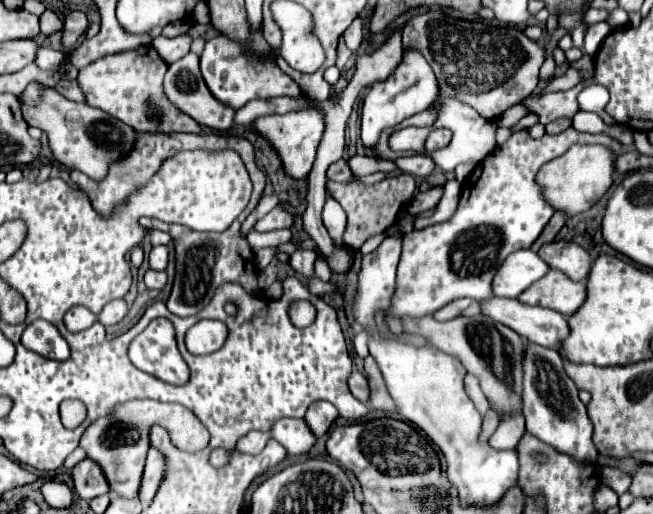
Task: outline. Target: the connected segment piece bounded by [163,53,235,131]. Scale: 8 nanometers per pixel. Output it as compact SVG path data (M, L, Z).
M187 53L183 59L169 65L169 69L165 73L163 89L165 89L167 99L179 111L183 111L185 115L191 115L191 119L195 119L199 125L205 125L205 127L211 127L211 129L217 129L217 131L225 131L225 129L229 129L233 125L235 111L231 107L223 105L221 101L217 101L209 93L203 77L201 77L201 71L199 71L199 57L195 53Z

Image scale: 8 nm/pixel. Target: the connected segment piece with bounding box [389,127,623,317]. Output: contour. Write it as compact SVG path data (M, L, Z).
M569 127L559 135L543 135L541 139L531 139L529 131L521 129L521 131L513 133L511 139L503 147L497 147L491 155L487 155L463 181L461 203L451 221L403 235L403 249L401 249L401 259L399 259L399 267L397 267L397 287L393 293L391 307L389 307L389 315L391 317L401 317L401 315L423 317L423 315L433 315L447 303L461 299L461 297L471 297L475 301L493 297L491 279L493 279L499 263L503 263L503 259L513 251L529 249L555 213L541 197L541 189L535 183L537 171L547 161L561 157L571 145L577 145L577 143L587 143L587 145L601 143L609 151L613 151L615 157L623 151L623 145L617 139L609 137L607 133L593 135L593 133L581 133L573 127Z

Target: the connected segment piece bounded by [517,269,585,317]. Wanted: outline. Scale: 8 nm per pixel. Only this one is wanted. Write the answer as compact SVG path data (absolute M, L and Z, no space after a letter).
M551 269L549 275L543 275L543 279L535 281L527 291L523 291L517 301L547 307L569 317L585 301L585 283L575 283L565 273Z

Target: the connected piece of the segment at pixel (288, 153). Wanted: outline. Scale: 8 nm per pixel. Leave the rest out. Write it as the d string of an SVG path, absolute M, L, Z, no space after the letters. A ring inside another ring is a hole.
M305 107L301 111L293 111L285 115L263 115L263 117L257 117L255 131L269 141L269 145L273 147L273 151L277 153L283 165L285 175L289 175L291 179L307 179L317 155L319 141L325 131L325 121L321 111L313 107Z

